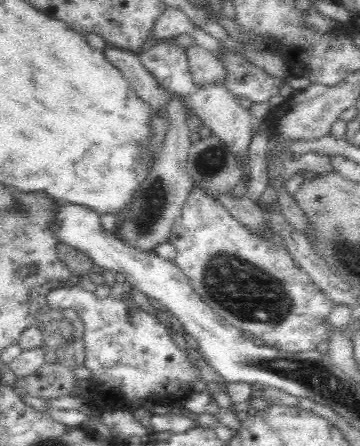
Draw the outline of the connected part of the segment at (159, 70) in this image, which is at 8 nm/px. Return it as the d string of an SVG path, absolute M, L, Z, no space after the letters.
M164 41L150 47L150 50L140 50L138 54L142 65L161 86L179 96L190 95L195 85L186 48L172 41Z

